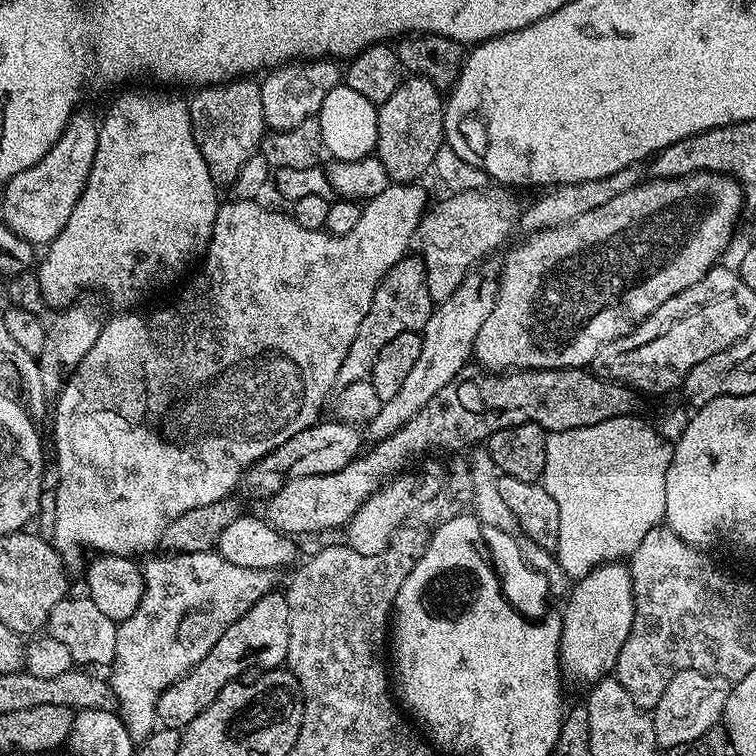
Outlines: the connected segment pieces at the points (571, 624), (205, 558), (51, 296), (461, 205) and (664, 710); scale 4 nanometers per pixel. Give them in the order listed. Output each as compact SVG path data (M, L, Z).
M624 562L600 564L593 572L587 572L571 585L567 600L568 605L565 606L564 616L562 615L560 620L560 666L565 677L573 676L576 680L585 680L585 685L591 686L597 680L615 673L618 654L622 646L626 646L626 638L634 622L634 594L628 564Z
M213 550L211 552L173 552L171 554L159 554L160 556L153 555L151 558L153 560L148 560L145 564L142 564L142 571L144 573L144 593L142 594L142 598L140 599L140 605L136 607L134 610L134 614L130 614L130 618L126 618L125 620L119 621L116 624L116 653L114 654L114 658L112 659L110 665L110 671L112 671L112 676L110 675L110 683L112 689L114 690L114 694L116 695L116 702L118 705L118 715L121 720L124 721L124 725L126 726L126 730L132 735L133 741L143 742L151 732L156 731L158 727L158 721L156 718L156 703L158 702L158 698L160 695L170 687L174 682L178 682L178 678L182 678L187 674L188 671L191 670L194 666L198 666L198 662L202 662L202 658L206 658L206 654L210 654L210 650L214 650L214 642L218 642L218 638L222 638L222 634L226 634L226 630L230 630L230 626L234 626L234 622L238 622L238 618L242 618L242 614L246 614L246 610L250 610L250 606L254 604L254 602L258 602L258 598L262 598L267 594L267 592L273 591L277 587L276 584L276 576L277 573L270 568L247 568L246 566L234 566L234 562L226 562L226 558L222 558L220 553Z
M120 92L99 126L98 150L94 150L94 166L90 178L86 178L82 198L78 198L70 222L47 245L48 253L43 253L38 264L40 293L49 309L61 310L77 303L83 288L104 292L105 298L120 310L139 305L136 303L147 292L174 283L207 253L214 218L222 203L222 196L216 193L218 185L210 178L210 170L206 170L206 158L202 158L194 142L187 99L163 96L160 92Z
M504 186L475 188L465 192L452 192L445 200L431 205L416 227L418 255L424 262L428 275L428 289L433 301L450 298L454 290L464 281L464 277L483 256L491 254L508 240L508 235L520 223L522 205L516 201L515 191Z
M693 668L674 674L674 678L670 678L670 686L662 690L662 698L658 698L656 707L650 712L661 749L694 742L694 738L702 738L706 730L717 727L723 721L726 698L730 698L732 685L733 681L714 674L702 674Z

